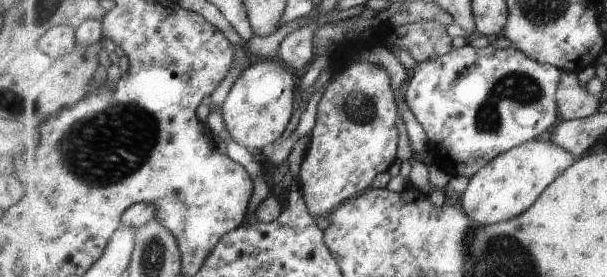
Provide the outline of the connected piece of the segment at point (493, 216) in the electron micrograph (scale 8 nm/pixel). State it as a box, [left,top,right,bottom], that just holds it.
[461,139,577,225]

